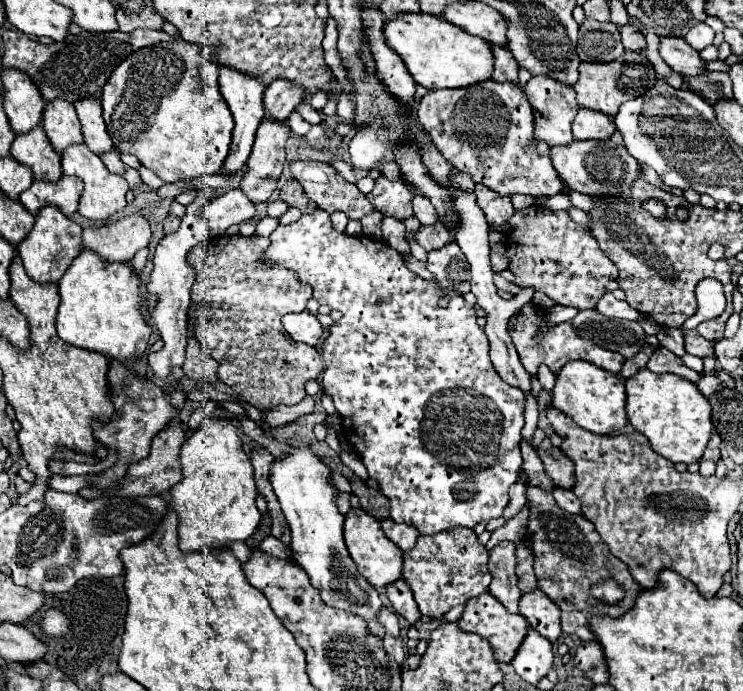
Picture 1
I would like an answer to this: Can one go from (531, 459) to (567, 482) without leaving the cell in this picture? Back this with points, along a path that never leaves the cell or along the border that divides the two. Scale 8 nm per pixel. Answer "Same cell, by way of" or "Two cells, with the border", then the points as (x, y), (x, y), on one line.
Two cells, with the border (537, 449), (538, 456), (540, 457), (540, 460), (542, 460), (544, 468), (548, 473), (548, 476), (554, 481), (555, 486)

